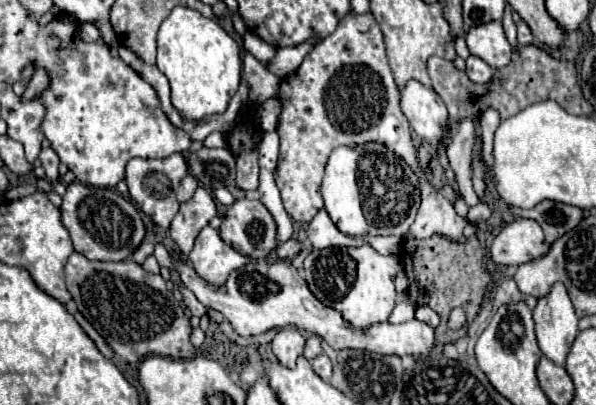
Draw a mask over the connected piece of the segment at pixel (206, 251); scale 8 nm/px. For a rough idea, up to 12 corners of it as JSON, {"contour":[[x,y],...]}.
{"contour":[[210,225],[188,257],[196,273],[224,285],[234,269],[254,262]]}

